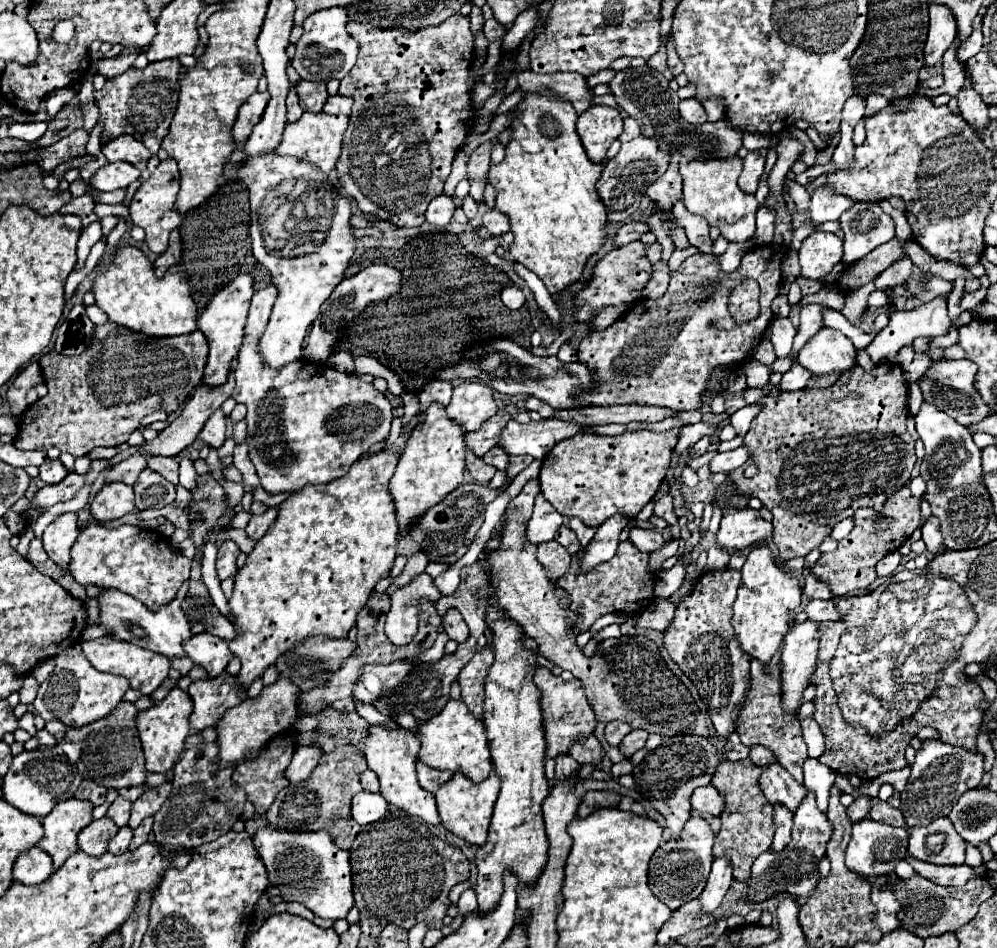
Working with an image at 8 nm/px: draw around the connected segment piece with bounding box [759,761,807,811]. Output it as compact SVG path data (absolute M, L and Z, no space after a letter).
M777 761L763 767L761 777L759 777L759 787L765 793L767 801L781 803L781 805L789 807L789 811L795 811L807 793L805 787L801 783L797 783L787 773L787 769Z

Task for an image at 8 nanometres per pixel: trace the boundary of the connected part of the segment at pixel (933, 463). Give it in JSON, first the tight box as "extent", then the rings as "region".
{"extent":[915,403,981,495],"region":[[[929,403],[921,405],[921,411],[915,417],[915,425],[921,441],[925,443],[925,457],[921,461],[921,477],[927,483],[925,495],[939,495],[949,489],[981,481],[981,449],[975,445],[971,433],[963,425]]]}

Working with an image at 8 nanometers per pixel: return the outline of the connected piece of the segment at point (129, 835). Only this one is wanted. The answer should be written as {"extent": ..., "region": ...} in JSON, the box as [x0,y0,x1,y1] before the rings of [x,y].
{"extent":[109,825,133,853],"region":[[[127,825],[121,827],[121,829],[117,831],[117,835],[115,835],[115,839],[109,843],[109,851],[111,851],[111,853],[123,853],[123,851],[127,851],[131,839],[133,839],[133,829],[127,827]]]}

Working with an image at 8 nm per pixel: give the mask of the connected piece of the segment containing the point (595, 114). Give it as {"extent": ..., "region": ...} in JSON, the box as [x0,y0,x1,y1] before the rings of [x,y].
{"extent":[577,105,623,163],"region":[[[591,105],[577,119],[577,133],[593,163],[603,163],[609,145],[621,135],[621,131],[623,119],[619,109],[607,105]]]}

